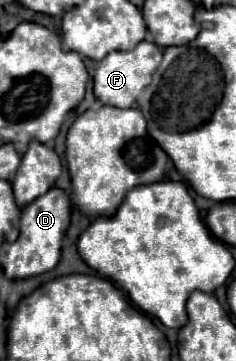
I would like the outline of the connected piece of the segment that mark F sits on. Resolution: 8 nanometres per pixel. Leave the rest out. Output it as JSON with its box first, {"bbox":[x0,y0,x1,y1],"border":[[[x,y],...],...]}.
{"bbox":[93,41,163,107],"border":[[[141,41],[133,51],[111,51],[103,61],[97,62],[93,75],[95,97],[111,107],[133,107],[135,99],[145,91],[153,79],[153,71],[159,67],[163,49],[151,41]]]}

